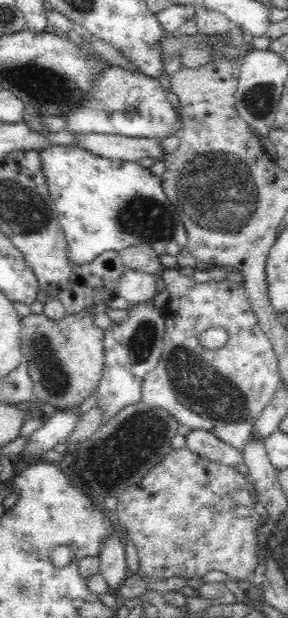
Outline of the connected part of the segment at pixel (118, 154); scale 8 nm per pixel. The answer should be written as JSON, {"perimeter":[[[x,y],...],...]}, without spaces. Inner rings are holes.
{"perimeter":[[[72,133],[72,145],[96,156],[137,162],[142,157],[163,159],[161,141],[154,138],[124,137],[105,133]]]}

